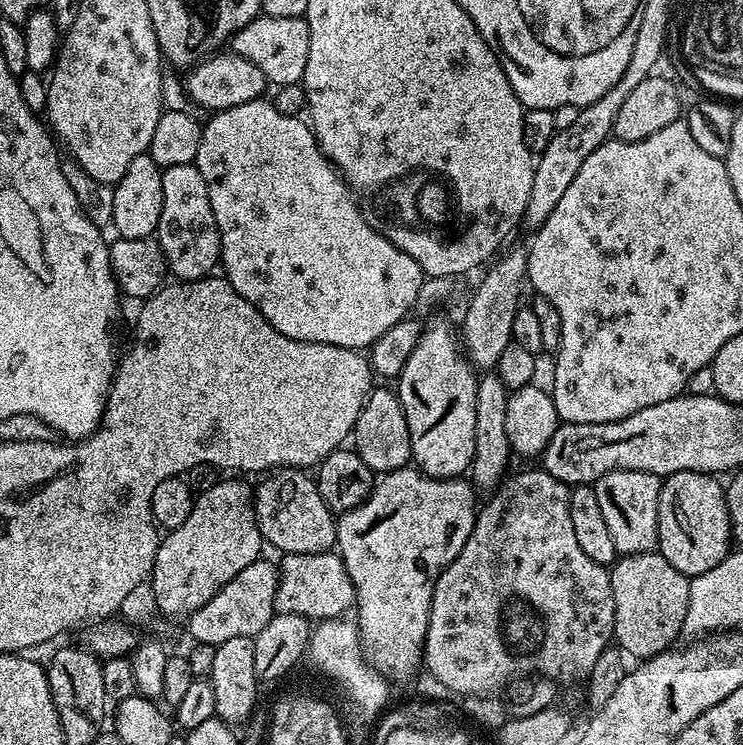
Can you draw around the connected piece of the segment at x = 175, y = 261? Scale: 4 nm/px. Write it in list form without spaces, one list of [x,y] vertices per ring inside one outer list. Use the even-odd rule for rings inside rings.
[[[195,164],[170,166],[163,173],[162,218],[158,218],[154,239],[160,245],[167,271],[173,272],[177,281],[205,279],[211,273],[208,271],[220,264],[220,235],[214,210],[210,210],[208,183]]]

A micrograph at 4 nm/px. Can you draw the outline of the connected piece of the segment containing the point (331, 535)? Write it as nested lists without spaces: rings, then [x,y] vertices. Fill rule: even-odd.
[[[288,466],[271,473],[260,485],[254,488],[256,526],[261,537],[268,540],[280,554],[314,554],[327,552],[336,543],[336,520],[332,509],[322,502],[318,486],[311,475],[304,470]]]

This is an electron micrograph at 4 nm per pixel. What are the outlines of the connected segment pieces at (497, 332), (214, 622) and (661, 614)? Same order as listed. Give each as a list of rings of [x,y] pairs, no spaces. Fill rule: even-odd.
[[[523,247],[512,248],[506,252],[487,269],[489,272],[485,274],[484,281],[477,288],[475,285],[468,306],[462,312],[464,316],[462,348],[473,369],[476,370],[495,369],[498,358],[502,358],[502,350],[506,350],[506,346],[512,343],[514,314],[522,306],[520,280],[522,284],[528,274],[528,254]]]
[[[267,558],[250,562],[250,566],[246,566],[246,570],[238,570],[238,574],[234,574],[234,578],[230,578],[230,582],[226,582],[226,586],[222,586],[210,602],[206,602],[206,606],[187,617],[188,632],[193,636],[191,639],[197,644],[218,645],[230,642],[230,638],[255,638],[276,612],[274,594],[279,581],[280,574],[275,563],[271,564]]]
[[[659,551],[643,552],[633,556],[620,556],[610,568],[610,590],[614,594],[614,630],[612,635],[621,652],[637,661],[649,660],[659,652],[669,651],[684,630],[686,606],[690,606],[689,577],[684,576]]]

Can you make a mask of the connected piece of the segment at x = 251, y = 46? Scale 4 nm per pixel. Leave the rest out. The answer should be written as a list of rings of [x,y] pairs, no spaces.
[[[261,14],[231,37],[230,48],[242,58],[254,62],[269,85],[296,86],[304,79],[306,54],[310,54],[310,30],[299,16],[274,18]]]

